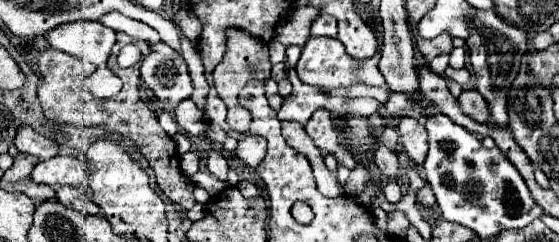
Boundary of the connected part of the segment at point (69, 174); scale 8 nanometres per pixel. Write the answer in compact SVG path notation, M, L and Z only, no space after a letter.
M57 155L53 159L41 161L33 173L31 179L35 183L43 183L43 185L81 185L87 177L87 165L85 161L77 159L77 157L65 157L65 155Z

